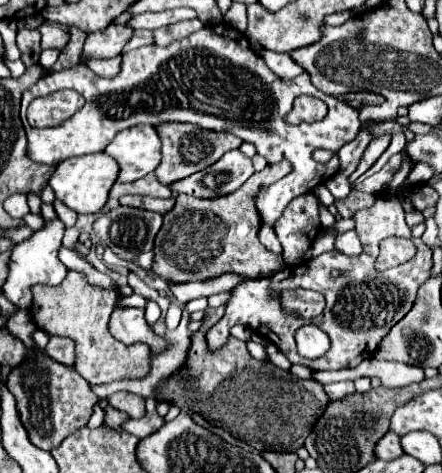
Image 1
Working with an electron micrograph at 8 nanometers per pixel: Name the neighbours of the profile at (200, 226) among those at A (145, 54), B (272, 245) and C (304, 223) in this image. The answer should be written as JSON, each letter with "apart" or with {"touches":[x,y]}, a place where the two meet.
{"A":{"touches":[271,184]},"B":{"touches":[262,245]},"C":{"touches":[283,260]}}

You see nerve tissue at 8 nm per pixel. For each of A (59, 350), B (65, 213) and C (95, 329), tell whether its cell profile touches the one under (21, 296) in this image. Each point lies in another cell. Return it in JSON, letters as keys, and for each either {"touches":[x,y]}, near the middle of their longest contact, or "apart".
{"A":"apart","B":{"touches":[62,221]},"C":{"touches":[43,284]}}

